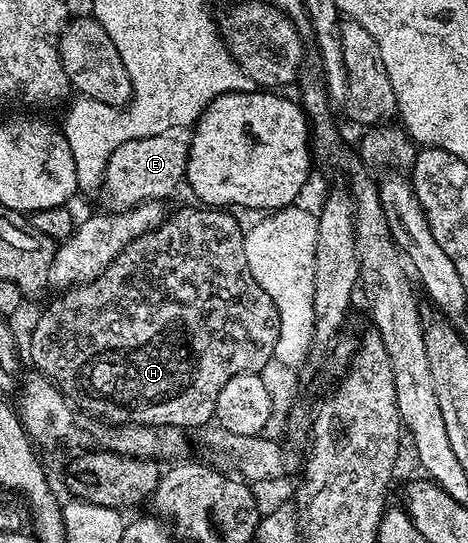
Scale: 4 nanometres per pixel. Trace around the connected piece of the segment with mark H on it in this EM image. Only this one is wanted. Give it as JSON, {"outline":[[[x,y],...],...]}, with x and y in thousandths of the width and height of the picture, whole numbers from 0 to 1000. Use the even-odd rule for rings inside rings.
{"outline":[[[421,381],[423,385],[380,385],[361,394],[355,405],[342,411],[342,418],[333,418],[325,425],[316,425],[308,433],[299,433],[299,440],[291,440],[282,448],[274,448],[274,455],[265,455],[265,462],[256,462],[256,470],[248,470],[248,477],[239,477],[239,484],[218,501],[203,517],[188,517],[182,525],[150,529],[139,534],[141,540],[126,554],[115,554],[90,578],[81,584],[81,593],[73,599],[73,608],[64,613],[64,665],[75,672],[79,685],[88,692],[105,694],[107,702],[124,716],[132,718],[139,731],[147,731],[152,746],[160,755],[173,757],[203,772],[216,772],[220,777],[239,783],[327,783],[331,786],[370,786],[374,792],[391,794],[389,790],[429,792],[434,786],[447,785],[457,775],[457,759],[462,757],[462,735],[470,727],[470,718],[479,715],[479,705],[487,705],[487,698],[496,698],[515,687],[560,687],[566,681],[568,670],[579,670],[585,665],[585,641],[590,639],[590,624],[598,617],[598,580],[590,573],[590,558],[581,558],[581,551],[564,536],[564,529],[556,529],[556,521],[538,521],[538,499],[526,495],[526,471],[521,470],[521,414],[515,414],[504,401],[498,400],[498,390],[485,389],[474,381]],[[504,517],[526,525],[526,532],[517,532],[513,551],[504,551],[500,543],[509,540],[500,532],[496,540],[496,521],[504,529]]]}

